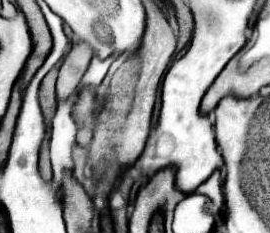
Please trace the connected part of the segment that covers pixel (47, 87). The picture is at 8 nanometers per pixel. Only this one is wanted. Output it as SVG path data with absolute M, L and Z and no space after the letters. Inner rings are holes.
M58 65L54 69L50 69L50 73L42 79L42 85L40 85L40 109L42 109L46 125L50 125L50 117L54 115L54 105L56 105L54 85L56 85L56 77L58 77Z

